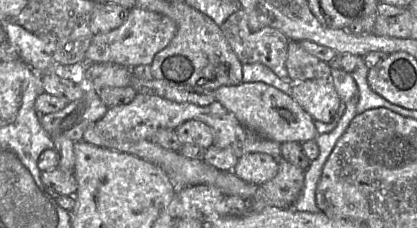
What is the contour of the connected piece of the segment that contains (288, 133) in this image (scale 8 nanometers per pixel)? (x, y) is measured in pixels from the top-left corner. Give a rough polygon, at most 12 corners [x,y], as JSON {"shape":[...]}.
{"shape":[[242,82],[215,101],[255,133],[315,140],[311,116],[279,89]]}

